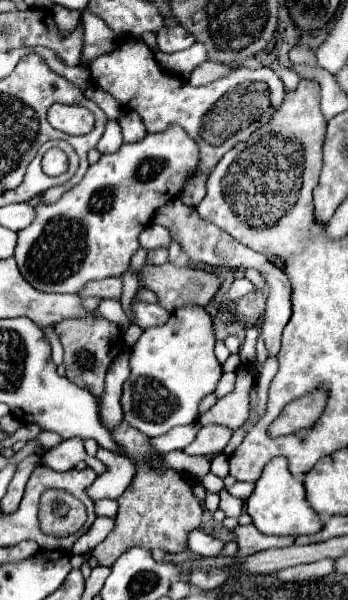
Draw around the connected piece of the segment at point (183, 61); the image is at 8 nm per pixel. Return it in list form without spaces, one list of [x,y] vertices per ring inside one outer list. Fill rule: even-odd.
[[[194,43],[192,47],[188,47],[184,51],[178,51],[178,53],[156,51],[154,57],[164,71],[172,71],[172,75],[178,75],[184,81],[188,81],[194,67],[206,61],[206,47],[202,43]]]

